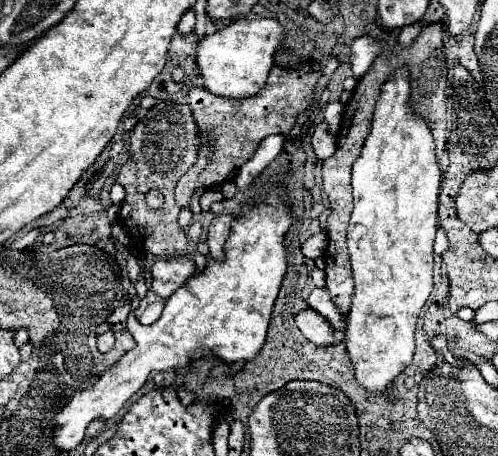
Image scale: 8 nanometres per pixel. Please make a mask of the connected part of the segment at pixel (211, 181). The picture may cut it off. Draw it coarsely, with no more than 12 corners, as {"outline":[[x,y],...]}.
{"outline":[[311,64],[273,68],[243,100],[189,90],[199,130],[213,138],[177,182],[195,188],[233,180],[269,134],[289,134],[313,100]]}

